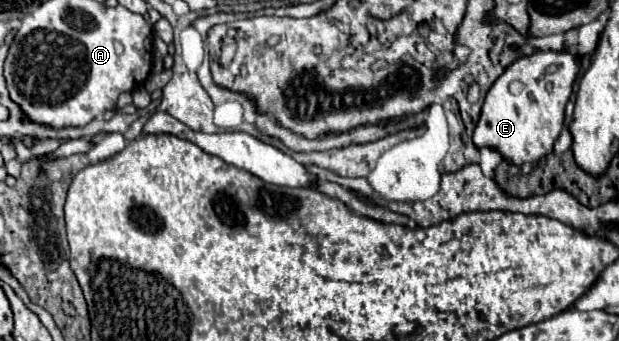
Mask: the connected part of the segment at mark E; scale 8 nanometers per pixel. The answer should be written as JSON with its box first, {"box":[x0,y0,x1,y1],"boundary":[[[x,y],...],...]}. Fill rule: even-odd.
{"box":[474,51,580,165],"boundary":[[[534,51],[514,61],[490,87],[480,121],[474,129],[474,145],[494,147],[504,159],[524,165],[534,163],[552,151],[564,127],[564,107],[572,95],[572,85],[580,69],[578,55],[568,51]],[[516,81],[520,85],[516,85]]]}

